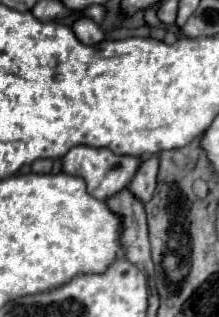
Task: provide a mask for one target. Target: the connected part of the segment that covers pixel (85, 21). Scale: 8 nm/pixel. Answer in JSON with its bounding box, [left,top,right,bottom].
[73,18,105,46]

